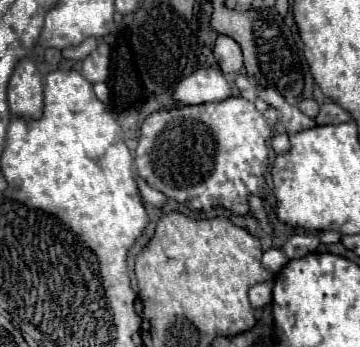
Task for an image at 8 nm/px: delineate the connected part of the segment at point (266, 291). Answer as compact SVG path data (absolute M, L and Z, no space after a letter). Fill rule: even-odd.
M260 282L250 288L250 304L254 308L262 308L264 304L272 302L272 286L274 282Z

